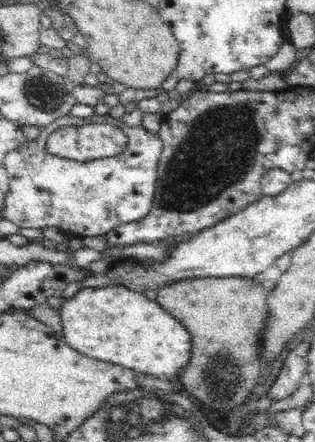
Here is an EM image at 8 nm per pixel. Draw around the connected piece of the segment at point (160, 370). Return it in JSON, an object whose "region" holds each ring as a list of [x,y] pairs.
{"region":[[[124,287],[81,288],[74,298],[61,299],[63,339],[94,360],[117,364],[136,374],[176,379],[192,352],[188,330],[157,301]]]}

